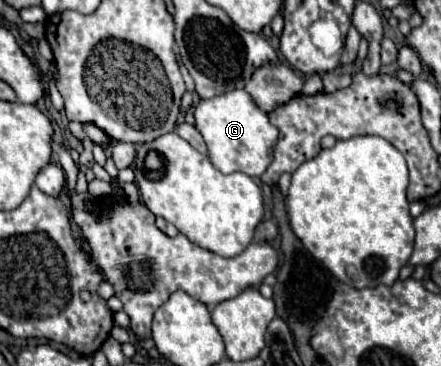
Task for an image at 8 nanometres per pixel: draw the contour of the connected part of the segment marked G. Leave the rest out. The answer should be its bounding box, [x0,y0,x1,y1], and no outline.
[195,89,279,177]

